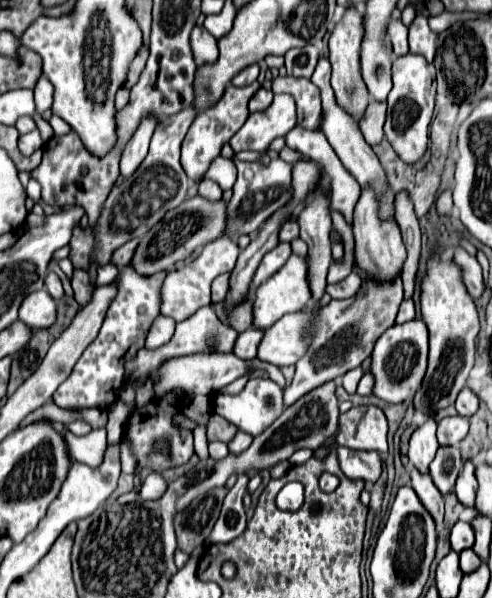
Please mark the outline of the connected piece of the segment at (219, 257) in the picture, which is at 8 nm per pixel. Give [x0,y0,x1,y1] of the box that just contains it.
[162,236,240,322]

